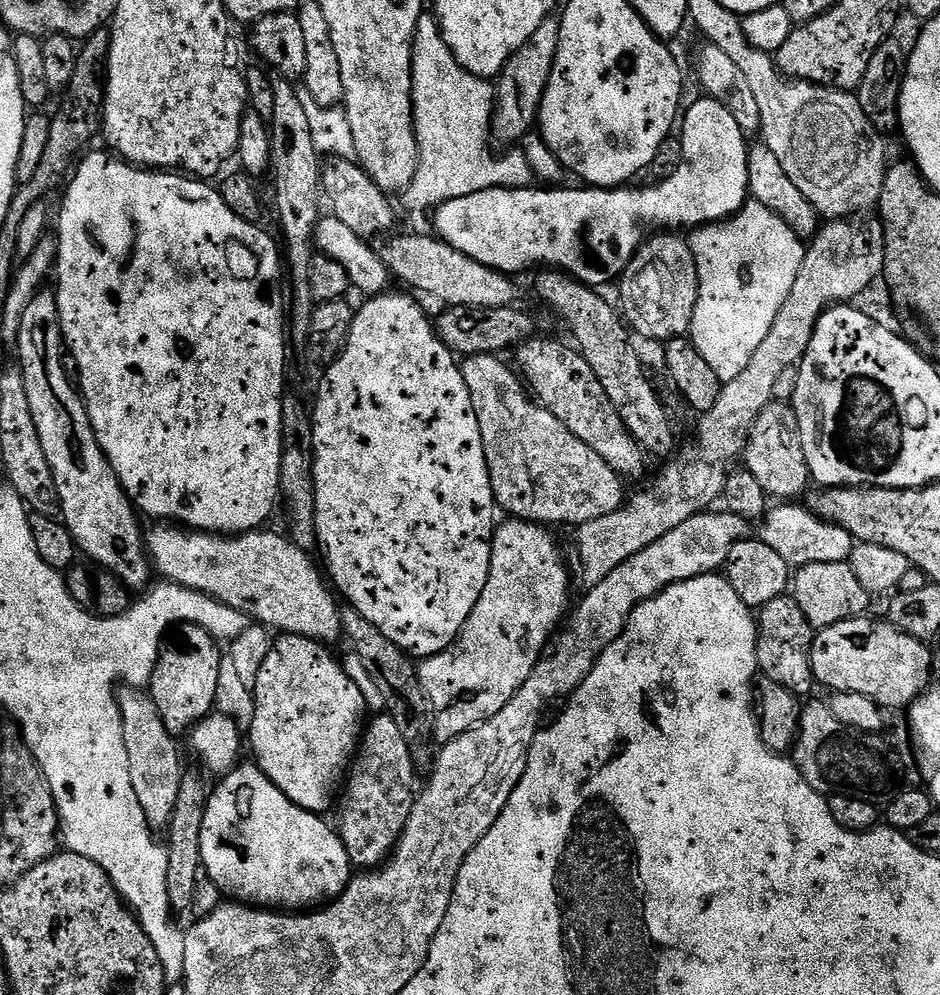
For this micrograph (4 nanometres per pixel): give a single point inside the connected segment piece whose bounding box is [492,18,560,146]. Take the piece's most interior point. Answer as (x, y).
(522, 84)

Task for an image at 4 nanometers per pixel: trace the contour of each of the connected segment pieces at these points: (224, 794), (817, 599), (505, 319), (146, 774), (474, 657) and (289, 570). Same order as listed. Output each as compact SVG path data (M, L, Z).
M244 762L233 768L217 784L220 785L217 788L213 787L208 797L206 818L202 818L202 862L204 863L203 869L208 872L209 878L219 886L225 897L265 910L312 910L325 902L335 900L336 897L344 893L354 875L354 865L352 859L348 857L346 846L340 840L339 831L333 825L331 828L324 821L325 817L323 815L299 808L290 798L286 798L286 794L282 794L282 790L278 790L278 786L274 786L274 782L270 782L270 778L261 768L257 768L255 763L252 762L248 762L248 764Z
M810 562L799 565L790 580L790 595L798 602L798 606L802 606L802 614L806 614L806 622L810 622L813 630L855 620L869 611L870 594L848 562Z
M520 306L511 308L453 308L444 310L440 317L435 317L434 327L440 341L452 351L457 357L467 358L469 356L490 356L493 354L504 354L504 351L515 349L526 340L531 340L537 335L536 320L528 312L523 312Z
M121 687L116 701L122 714L126 758L130 758L130 783L134 785L134 794L138 794L142 814L146 814L153 829L167 829L178 806L178 790L182 790L182 782L186 778L184 764L180 761L180 748L176 745L179 744L177 737L166 730L166 722L162 722L158 706L145 689Z
M508 518L505 519L505 521L505 524L501 523L496 531L492 533L490 574L486 578L486 586L482 590L478 602L474 606L474 610L470 614L466 626L460 631L460 636L452 643L450 648L444 652L438 653L437 656L427 657L418 668L420 673L420 685L424 691L424 697L428 699L430 711L432 713L434 736L437 741L440 739L440 742L453 740L461 736L462 733L469 732L469 730L478 727L480 724L485 724L487 720L494 718L494 714L498 714L498 710L502 710L502 706L506 706L510 702L512 695L528 681L530 674L536 668L536 665L540 663L542 657L545 655L546 649L544 649L544 647L547 646L548 639L552 636L552 631L554 631L554 636L557 629L561 627L562 621L565 619L566 613L570 608L570 603L568 604L568 568L564 565L564 556L560 553L560 548L556 545L555 538L548 533L551 531L549 531L547 527L533 524L530 520Z
M164 522L157 523L155 527L153 532L147 533L146 547L153 569L159 575L161 572L164 575L161 577L165 581L181 584L190 590L198 590L202 594L218 598L222 602L226 602L226 606L234 606L234 610L246 613L257 625L268 630L277 628L277 633L280 634L310 638L329 646L335 645L336 639L341 639L341 605L336 604L337 597L334 595L333 589L326 583L322 572L322 577L320 577L320 572L316 569L315 562L312 561L313 557L309 553L303 552L297 544L292 543L287 535L279 536L276 532L257 530L225 538L220 534L201 534L195 530L177 530Z

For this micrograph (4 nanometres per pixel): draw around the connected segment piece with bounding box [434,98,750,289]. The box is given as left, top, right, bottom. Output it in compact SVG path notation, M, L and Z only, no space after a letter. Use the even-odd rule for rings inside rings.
M711 98L703 99L704 100L694 101L689 108L687 105L686 111L683 113L682 124L684 120L684 132L682 131L682 139L684 142L684 161L680 163L678 170L674 170L674 174L668 176L667 180L649 183L649 188L632 188L636 186L621 186L618 188L594 188L591 186L579 186L580 188L568 188L569 186L529 186L527 188L491 188L490 190L478 190L478 194L466 194L466 198L454 198L450 202L446 202L435 209L434 216L436 216L437 228L435 231L438 233L439 239L446 241L450 246L454 246L454 250L466 254L466 258L474 258L479 264L487 268L492 268L495 272L513 274L512 272L524 272L527 268L537 267L536 269L539 269L541 266L555 266L557 269L563 270L567 272L568 275L575 277L576 280L580 280L588 285L589 288L599 289L601 287L600 284L608 284L611 280L613 280L613 282L619 281L621 277L623 277L624 271L628 269L629 262L634 259L637 252L640 250L641 244L645 243L646 237L653 230L680 230L676 228L695 230L705 224L715 224L721 220L728 219L730 216L736 215L749 199L749 137L742 130L742 126L738 126L738 121L734 118L734 114L730 114L730 110L726 110L726 106L722 106L717 100ZM504 251L513 252L516 256L504 256Z

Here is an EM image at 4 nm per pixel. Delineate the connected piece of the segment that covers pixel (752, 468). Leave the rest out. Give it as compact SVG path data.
M773 402L766 406L766 410L762 410L748 439L742 464L746 471L754 474L754 478L758 478L762 490L766 490L769 497L775 498L777 501L792 502L800 498L796 496L802 495L801 497L803 497L809 491L808 463L806 454L802 450L798 418L791 403Z

